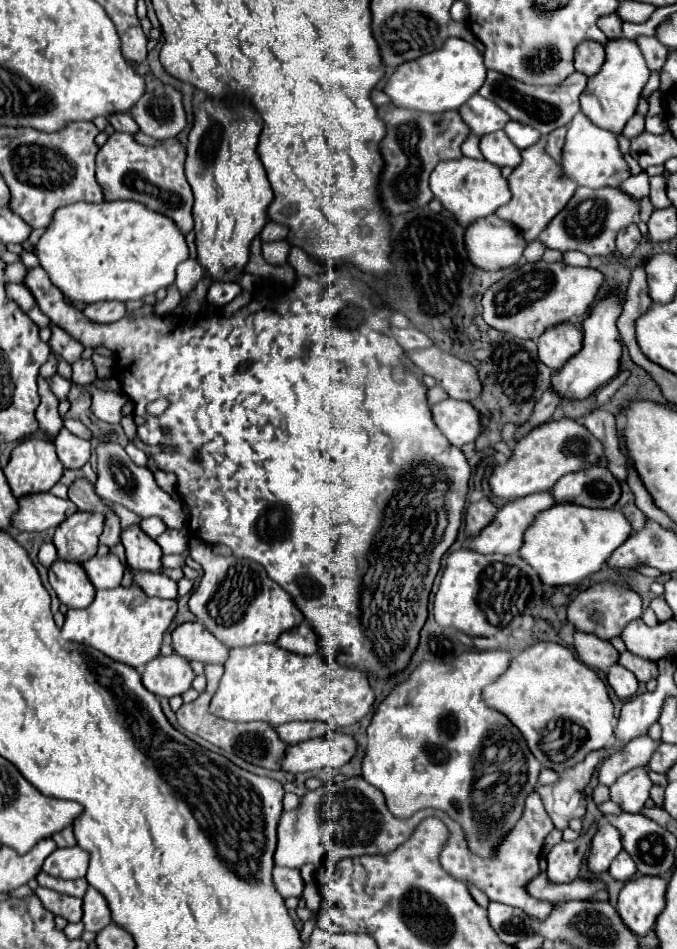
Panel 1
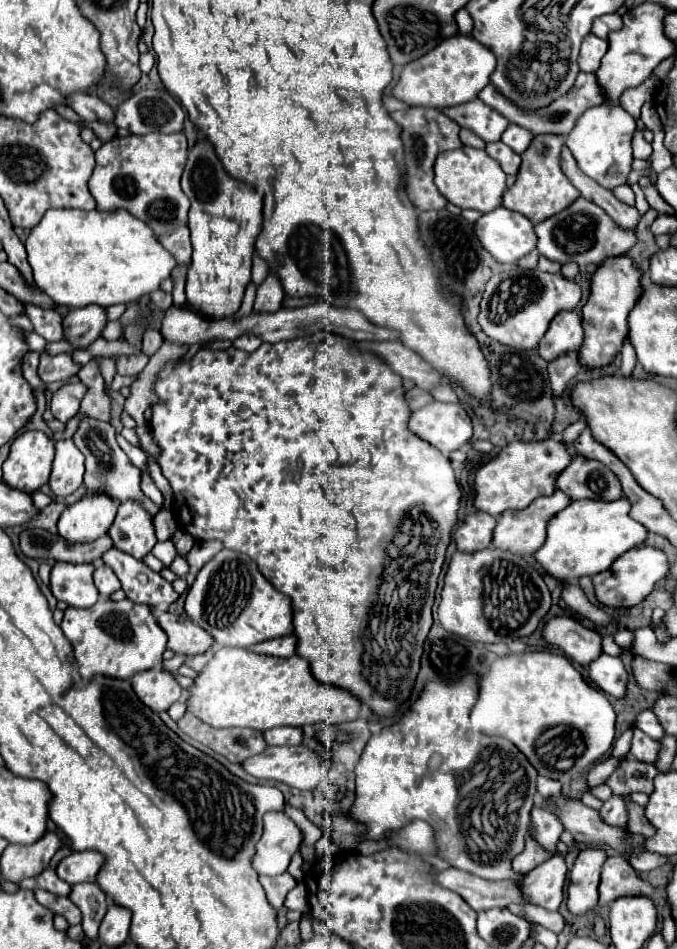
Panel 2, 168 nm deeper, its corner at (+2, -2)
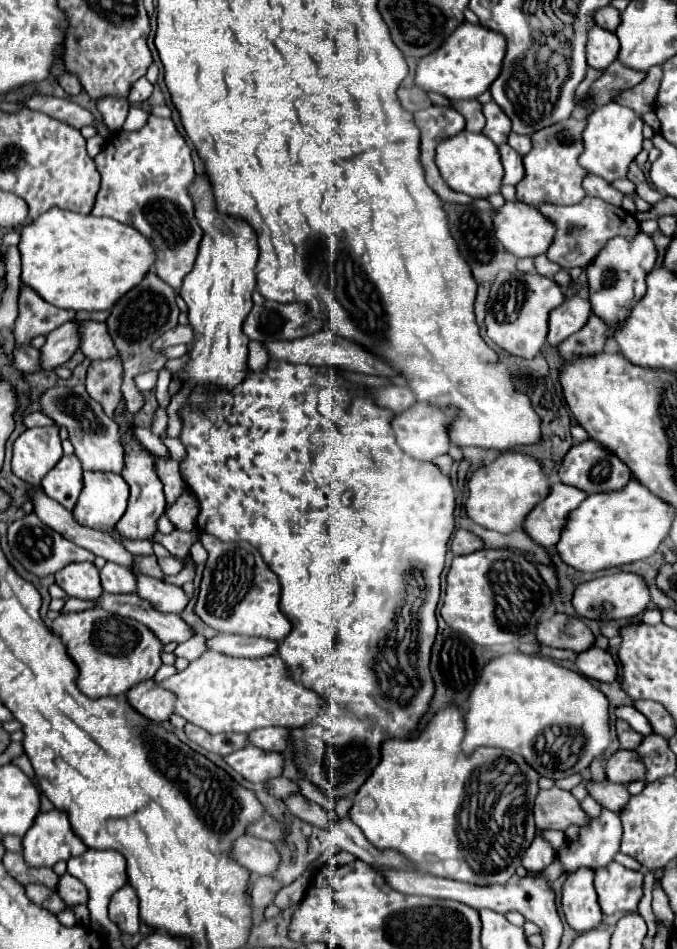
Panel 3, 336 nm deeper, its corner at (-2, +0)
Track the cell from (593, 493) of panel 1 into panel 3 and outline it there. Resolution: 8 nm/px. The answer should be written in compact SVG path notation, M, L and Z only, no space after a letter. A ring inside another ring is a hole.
M586 440L582 444L572 446L566 456L564 462L558 470L560 482L574 486L586 494L596 494L596 492L612 492L612 490L620 490L630 482L630 470L628 466L618 460L618 456L614 456L612 452L608 452L602 444L594 442L594 440Z

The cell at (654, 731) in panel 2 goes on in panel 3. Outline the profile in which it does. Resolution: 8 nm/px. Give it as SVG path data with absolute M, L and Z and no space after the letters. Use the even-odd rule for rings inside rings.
M632 706L616 708L616 716L618 716L618 718L622 718L622 720L626 720L634 730L638 730L638 732L640 732L640 734L644 734L644 736L648 736L648 734L652 732L650 722L646 720L646 716L642 716L642 712L638 712L638 710L636 710L636 708L632 708Z

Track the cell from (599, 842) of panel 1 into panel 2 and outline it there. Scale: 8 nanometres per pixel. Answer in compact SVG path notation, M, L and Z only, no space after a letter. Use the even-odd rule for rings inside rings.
M584 850L578 854L568 884L568 910L574 916L582 916L596 908L598 904L598 882L600 870L606 860L602 850Z

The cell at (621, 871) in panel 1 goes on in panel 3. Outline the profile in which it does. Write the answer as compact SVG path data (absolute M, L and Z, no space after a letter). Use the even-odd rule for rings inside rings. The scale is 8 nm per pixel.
M610 862L606 868L596 870L594 880L598 902L602 912L616 914L616 912L634 912L638 902L644 894L644 874L630 870L618 862Z

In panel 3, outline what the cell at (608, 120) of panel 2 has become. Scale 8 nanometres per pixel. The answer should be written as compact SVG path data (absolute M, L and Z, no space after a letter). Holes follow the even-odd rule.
M610 102L606 106L596 108L588 116L588 124L582 132L584 152L578 158L580 166L592 174L604 178L606 182L614 182L616 178L624 178L628 174L630 162L642 150L642 126L644 126L642 118L634 110L630 110L622 104Z

